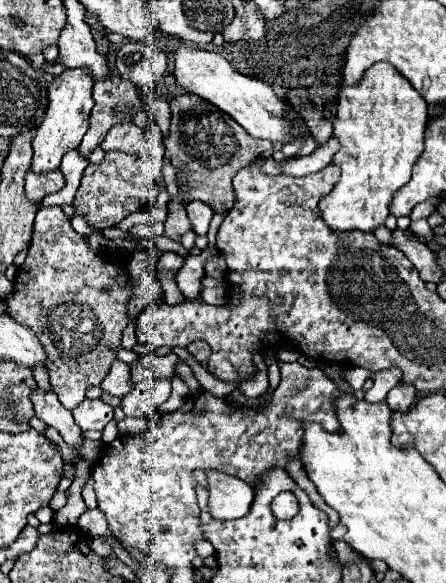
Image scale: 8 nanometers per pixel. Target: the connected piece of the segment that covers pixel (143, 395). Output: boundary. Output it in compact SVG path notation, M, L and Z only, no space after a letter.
M152 379L136 383L134 389L122 397L122 411L126 417L150 417L170 397L168 379Z

